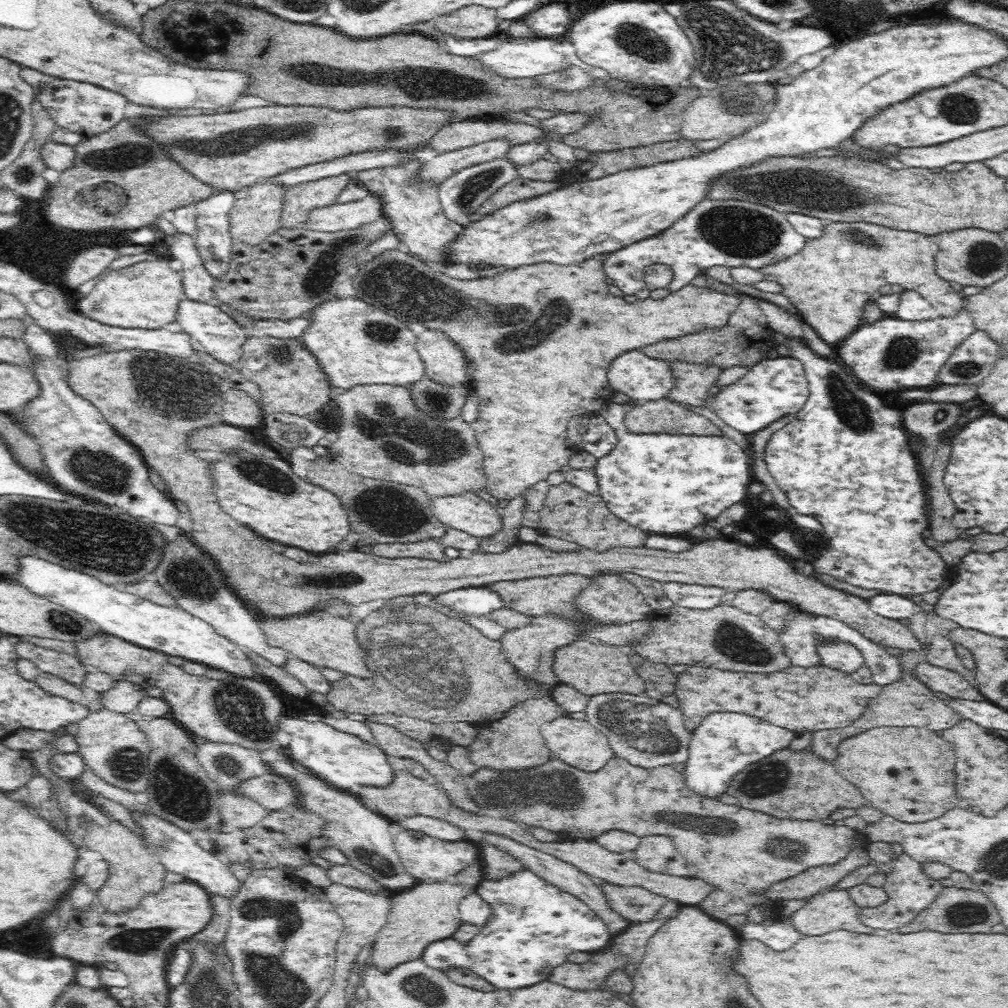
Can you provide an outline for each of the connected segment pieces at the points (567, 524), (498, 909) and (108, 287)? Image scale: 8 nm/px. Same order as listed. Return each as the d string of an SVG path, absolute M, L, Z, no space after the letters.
M564 482L550 487L539 516L539 531L562 540L574 541L580 548L604 551L614 547L642 547L646 540L640 530L626 526L624 521L612 515L598 495L588 495L582 489Z
M522 868L522 870L518 871L517 873L511 874L505 879L499 881L482 880L482 882L480 882L475 889L476 892L484 900L486 900L488 904L490 904L490 907L492 907L492 910L494 911L493 919L484 928L481 928L480 932L465 947L464 945L460 945L460 943L454 941L452 937L429 944L421 956L426 961L428 966L437 968L439 970L449 969L451 967L466 967L469 971L472 971L476 975L486 979L486 982L488 982L490 986L494 986L496 991L525 989L546 981L554 968L556 968L558 965L564 964L564 962L567 961L567 954L570 954L571 952L590 953L592 951L600 950L602 946L606 946L608 943L608 938L612 936L611 932L606 926L606 923L602 921L602 919L596 913L592 912L586 903L583 903L580 899L578 899L576 895L560 890L558 887L555 887L547 880L540 878L538 875L535 875L526 868Z
M158 256L140 260L130 266L112 271L110 276L99 278L92 292L80 297L82 314L108 326L118 328L162 328L177 320L182 302L183 278L181 271L173 270L170 257Z

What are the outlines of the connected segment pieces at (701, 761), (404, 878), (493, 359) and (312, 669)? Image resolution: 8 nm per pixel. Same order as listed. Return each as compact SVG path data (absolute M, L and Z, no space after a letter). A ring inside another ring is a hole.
M714 713L692 732L689 758L684 770L687 783L695 792L717 797L726 790L730 776L745 766L769 758L778 750L788 747L797 735L794 731L770 725L750 715Z
M290 759L268 760L268 762L263 762L263 765L266 765L268 772L290 783L295 794L293 808L318 817L320 820L318 832L326 837L327 844L342 853L342 857L346 858L346 863L388 890L406 889L416 884L416 880L406 872L394 850L390 822L386 818L370 812L354 796L338 792L336 788L332 788L332 785L328 786L326 781L319 779Z
M391 250L356 271L354 288L364 302L398 320L421 321L427 329L445 333L462 348L470 364L470 389L478 398L478 418L472 422L472 426L476 430L478 446L486 454L487 492L498 500L514 500L522 490L546 481L552 470L568 463L570 456L577 450L562 432L566 430L568 420L576 414L597 414L606 400L606 394L610 394L606 392L611 390L607 372L617 356L664 338L676 338L708 326L722 327L742 302L742 298L734 294L688 284L659 300L647 296L628 303L623 297L610 294L607 278L600 269L600 262L596 260L568 265L552 262L520 264L505 269L505 272L494 278L472 282L452 280L440 274L440 288L431 290L430 277L433 274L430 272L435 270L402 250ZM522 338L532 338L534 344L510 344L512 340L520 342Z
M288 656L282 664L278 664L276 667L280 667L290 676L296 678L298 683L304 686L304 689L308 692L315 691L326 695L330 691L329 681L318 672L318 668L315 665Z

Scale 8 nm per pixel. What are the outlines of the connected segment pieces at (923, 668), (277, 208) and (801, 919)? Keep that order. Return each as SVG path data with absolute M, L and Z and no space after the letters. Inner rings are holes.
M922 663L915 668L915 677L931 692L946 694L959 701L984 702L987 699L964 679L962 674L946 668Z
M268 182L249 186L240 198L235 198L234 207L229 211L230 236L233 242L242 243L247 247L255 247L265 241L265 238L279 229L278 222L283 210L284 190L282 187Z
M825 890L808 898L804 906L787 920L796 931L806 936L820 936L835 930L872 934L872 928L856 919L858 909L845 890Z

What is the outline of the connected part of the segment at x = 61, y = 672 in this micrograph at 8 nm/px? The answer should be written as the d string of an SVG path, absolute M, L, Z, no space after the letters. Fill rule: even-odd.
M32 643L15 644L15 652L20 658L34 663L40 672L58 676L76 685L81 685L82 678L88 671L72 654L40 648Z

